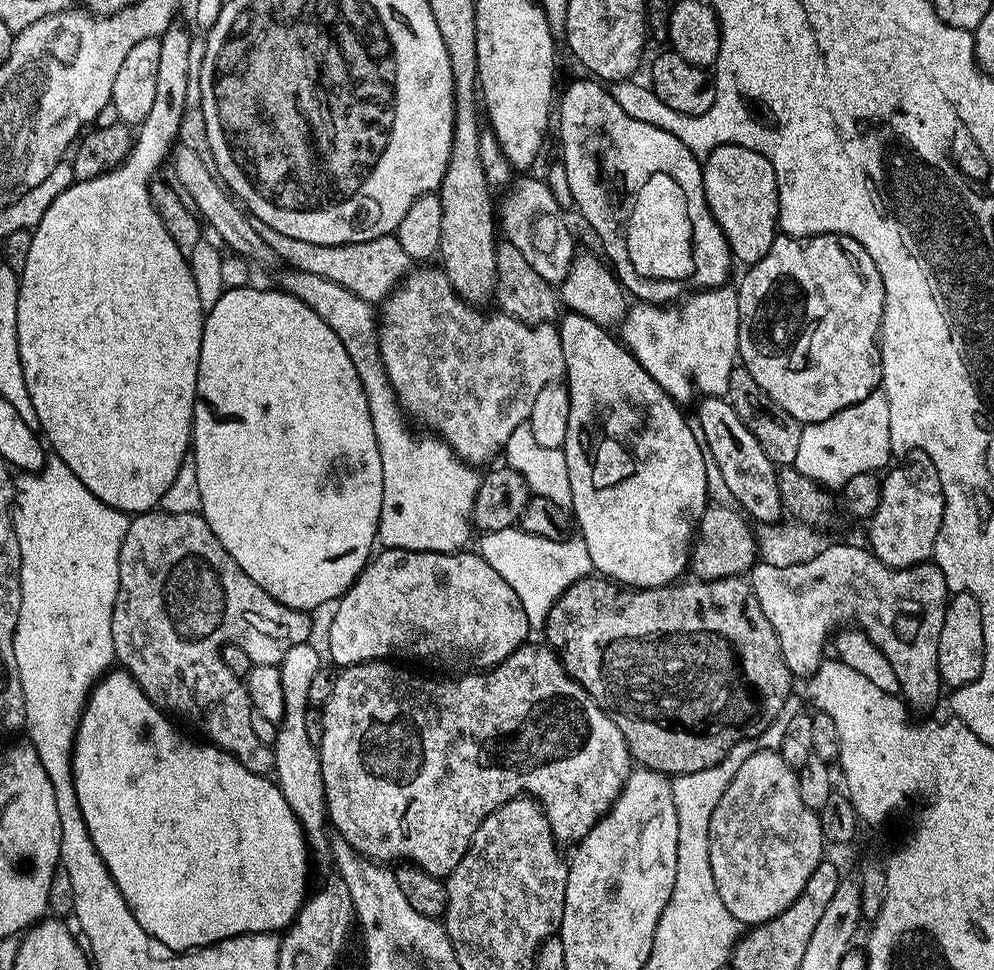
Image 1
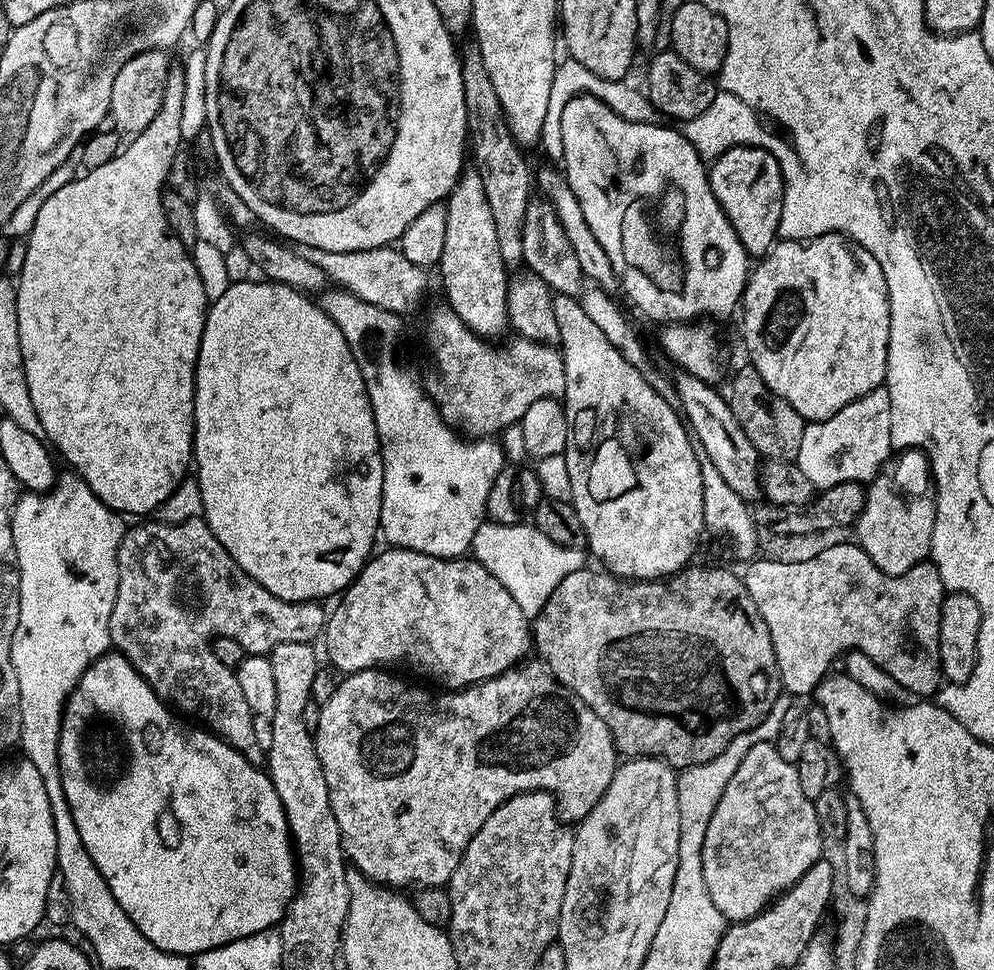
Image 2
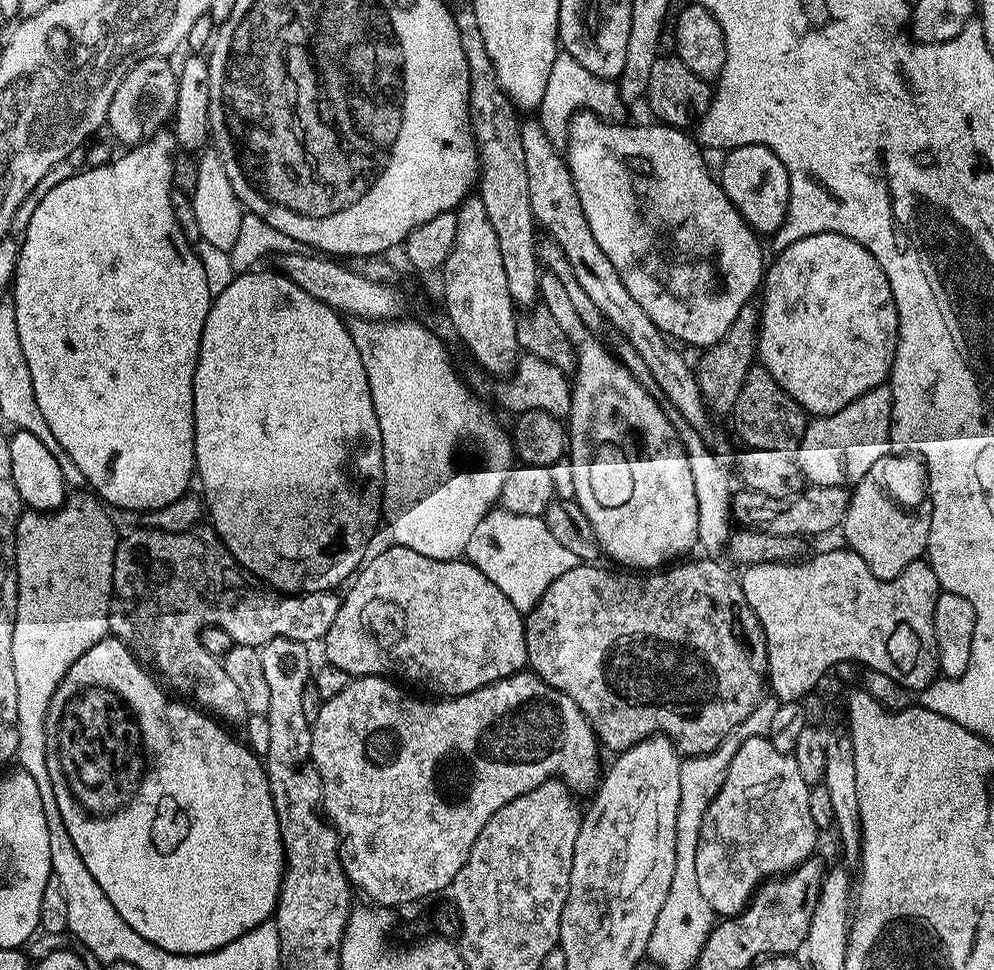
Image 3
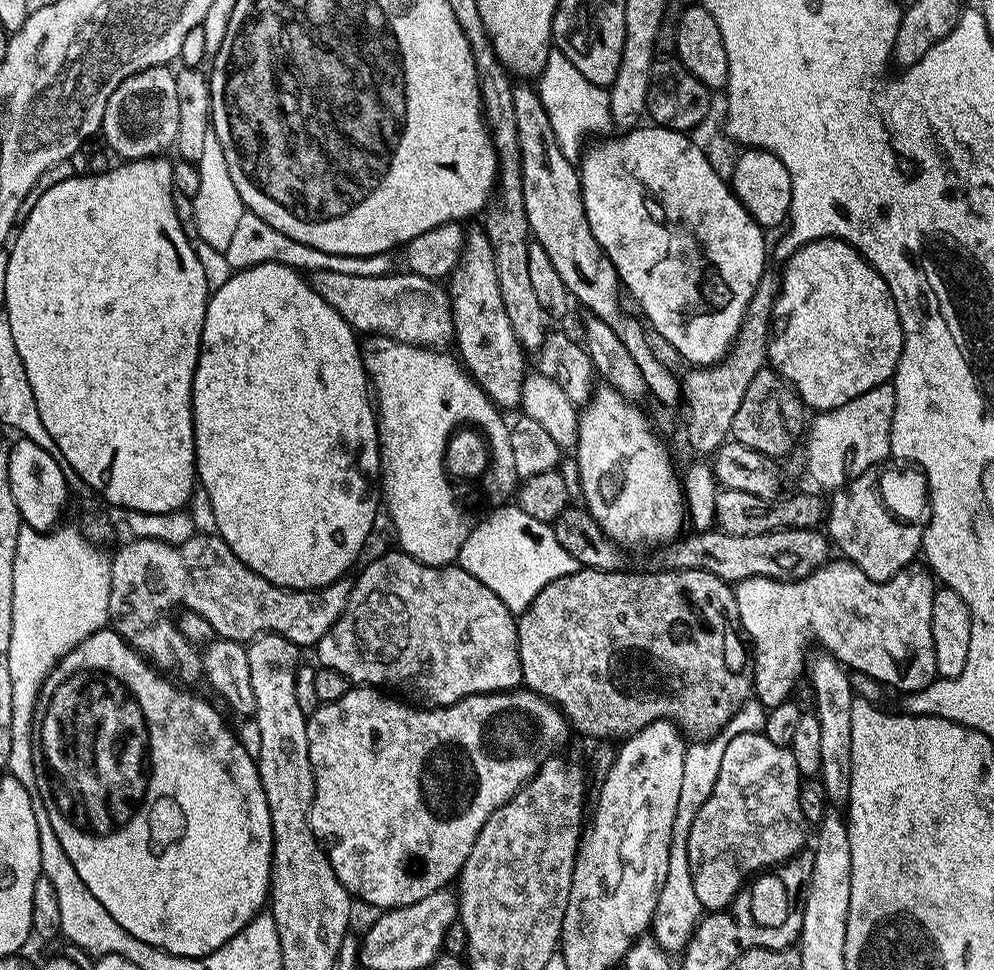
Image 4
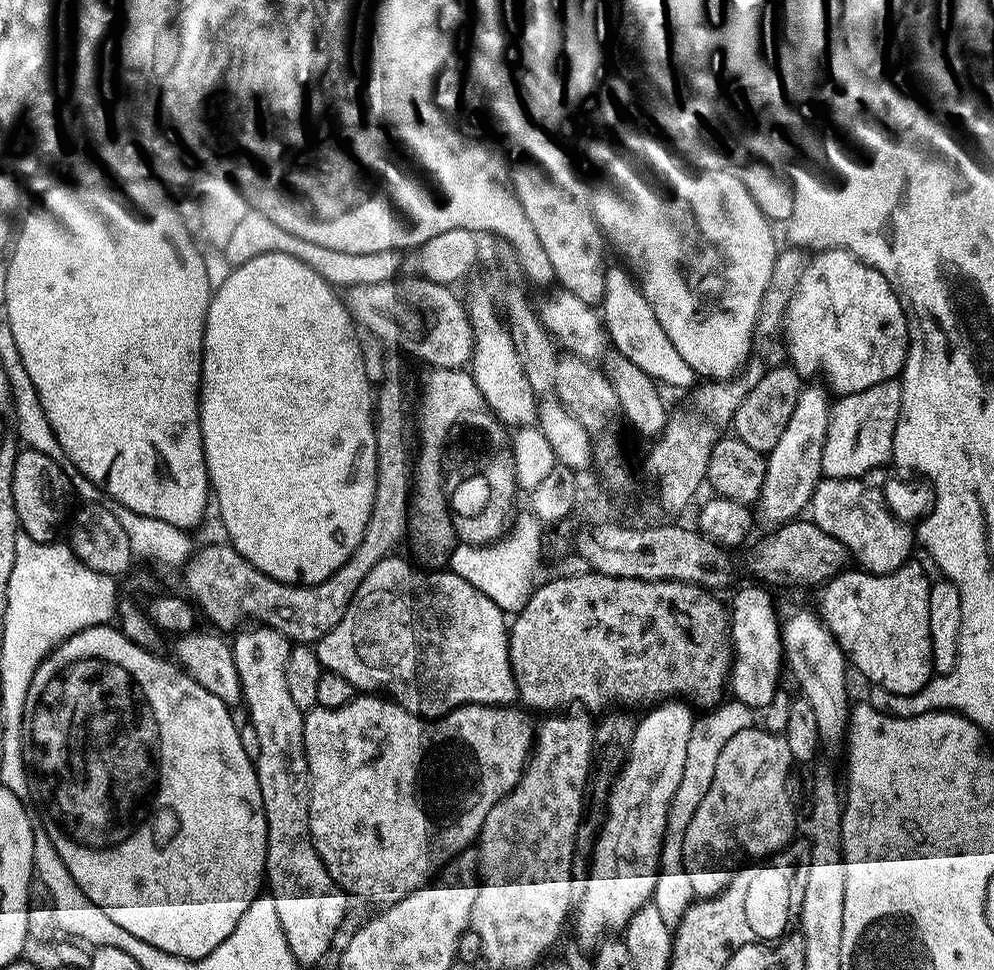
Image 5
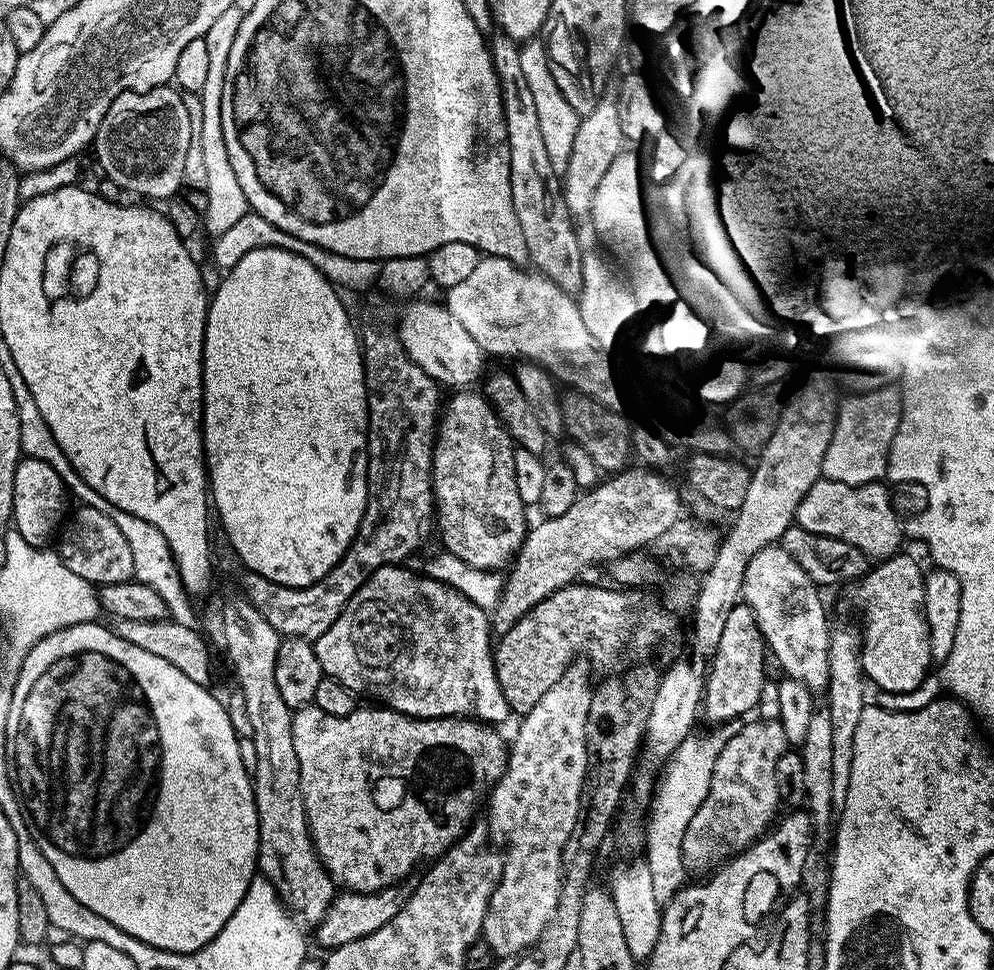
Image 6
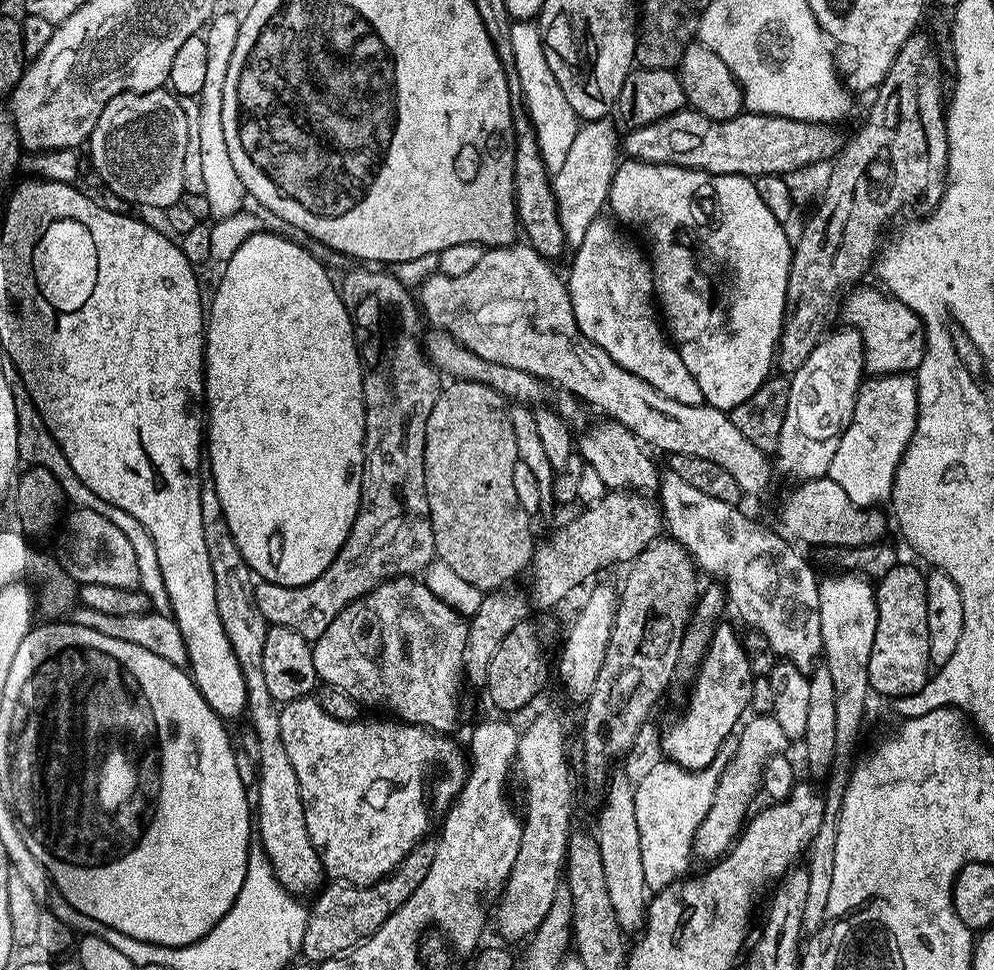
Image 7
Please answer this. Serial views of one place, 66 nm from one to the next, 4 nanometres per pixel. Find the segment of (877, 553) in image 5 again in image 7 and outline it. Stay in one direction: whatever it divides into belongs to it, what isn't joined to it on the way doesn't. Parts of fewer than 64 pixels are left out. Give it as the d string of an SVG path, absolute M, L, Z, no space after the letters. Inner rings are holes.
M827 478L805 480L793 488L796 489L785 498L780 508L780 520L785 528L783 531L793 541L801 545L820 544L824 548L857 548L878 544L885 539L884 531L888 524L880 510L859 508L850 502L850 498L846 498L846 490L842 490L838 482Z

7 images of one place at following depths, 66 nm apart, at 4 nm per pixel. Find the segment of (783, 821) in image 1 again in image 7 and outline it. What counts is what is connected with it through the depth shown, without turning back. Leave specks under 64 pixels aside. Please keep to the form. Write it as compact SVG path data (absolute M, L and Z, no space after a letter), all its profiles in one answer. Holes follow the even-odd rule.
M756 714L753 720L745 719L739 729L740 741L736 744L736 753L732 756L732 769L725 771L720 777L720 787L716 789L716 797L696 834L694 852L704 862L715 862L736 843L736 837L744 830L749 819L748 807L761 795L763 770L770 758L780 753L787 753L790 742L786 734L782 734L782 726L771 714Z

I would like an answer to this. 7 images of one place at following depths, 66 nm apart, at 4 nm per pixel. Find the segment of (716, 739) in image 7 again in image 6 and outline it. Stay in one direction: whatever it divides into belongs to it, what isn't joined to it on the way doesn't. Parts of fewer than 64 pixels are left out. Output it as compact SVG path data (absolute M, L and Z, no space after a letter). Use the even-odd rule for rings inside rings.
M741 602L734 610L730 610L730 618L726 618L726 627L722 630L722 642L718 642L716 655L710 661L708 678L704 682L704 699L702 701L703 719L713 720L713 725L719 726L735 721L735 716L744 716L756 712L758 698L762 698L762 686L766 679L764 673L764 656L766 660L766 641L760 628L756 625L754 614L748 605Z

